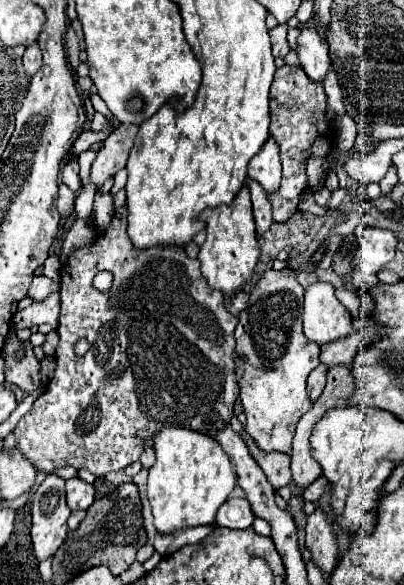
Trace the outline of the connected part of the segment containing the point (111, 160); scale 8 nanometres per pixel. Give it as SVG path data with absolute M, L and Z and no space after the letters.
M119 125L107 139L103 149L97 153L93 165L91 165L91 181L97 187L105 183L105 179L113 177L119 169L125 167L129 149L133 145L133 139L137 135L137 125Z

